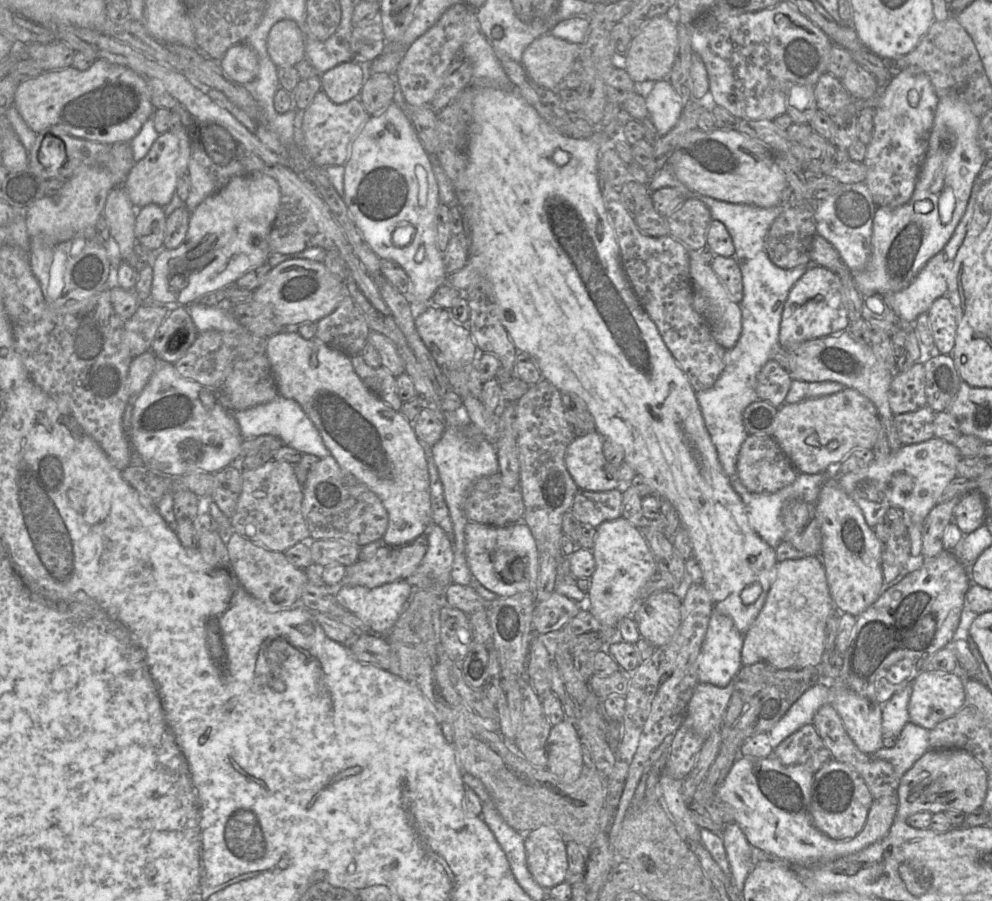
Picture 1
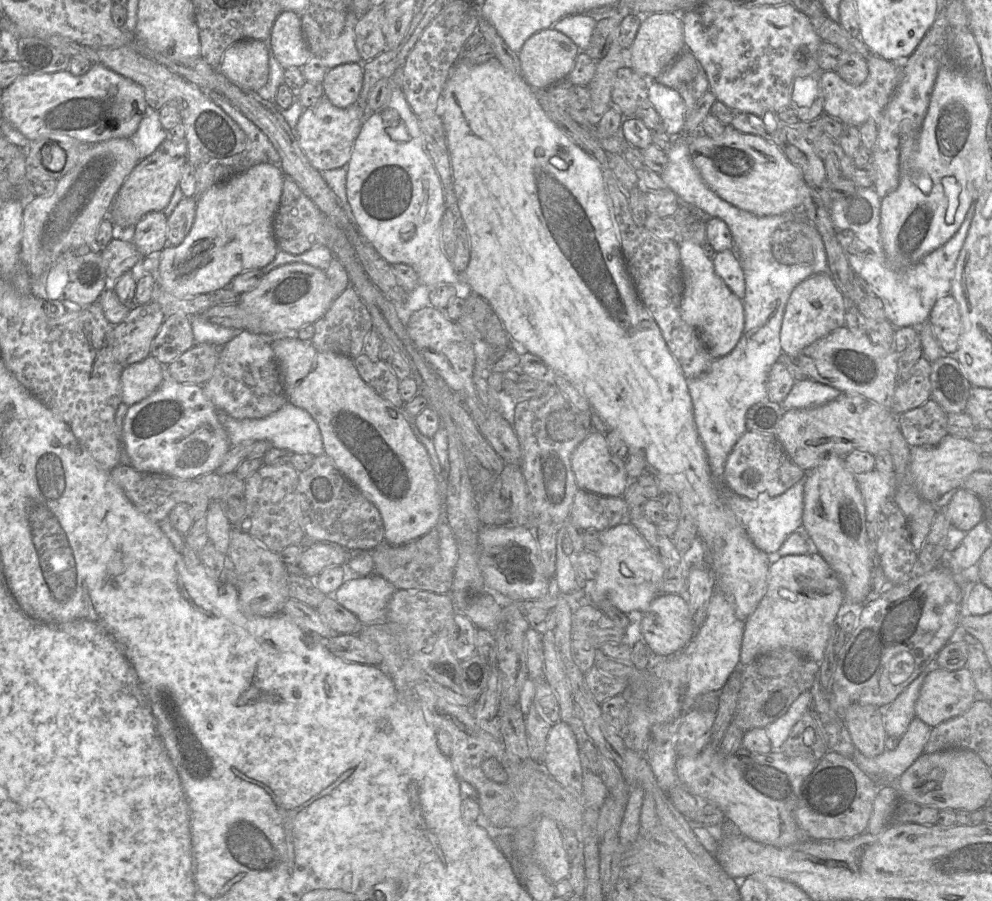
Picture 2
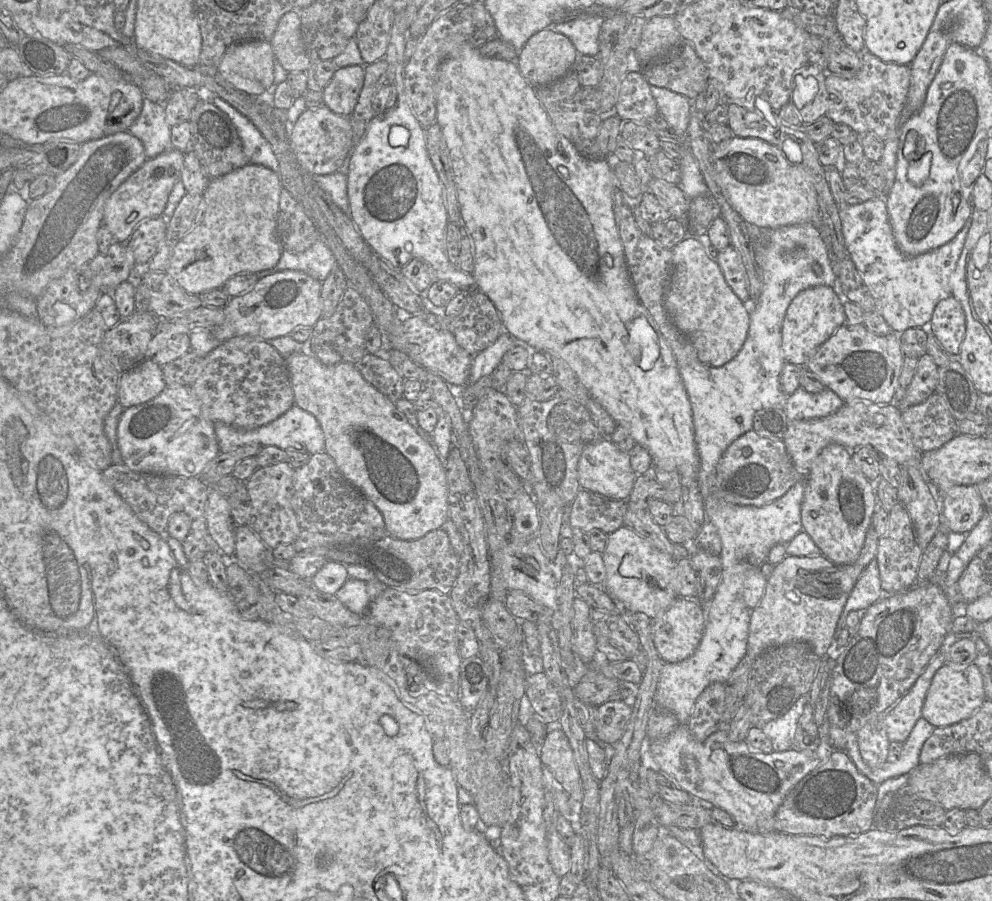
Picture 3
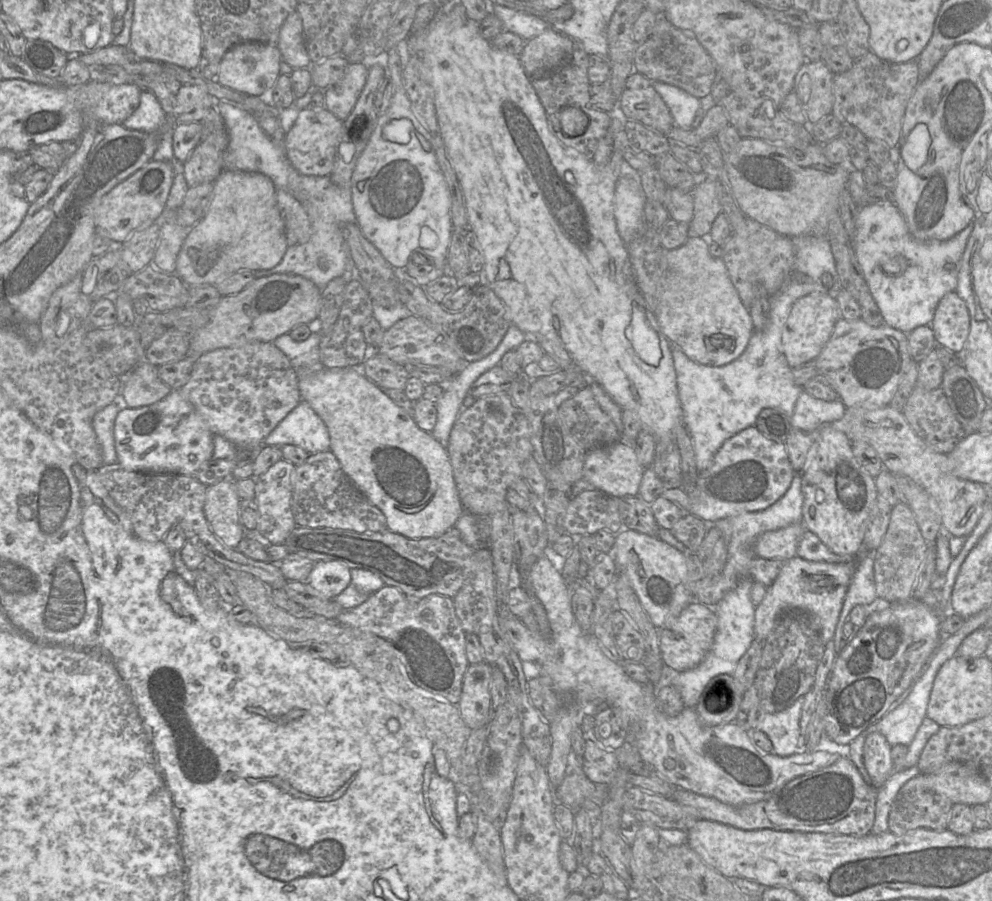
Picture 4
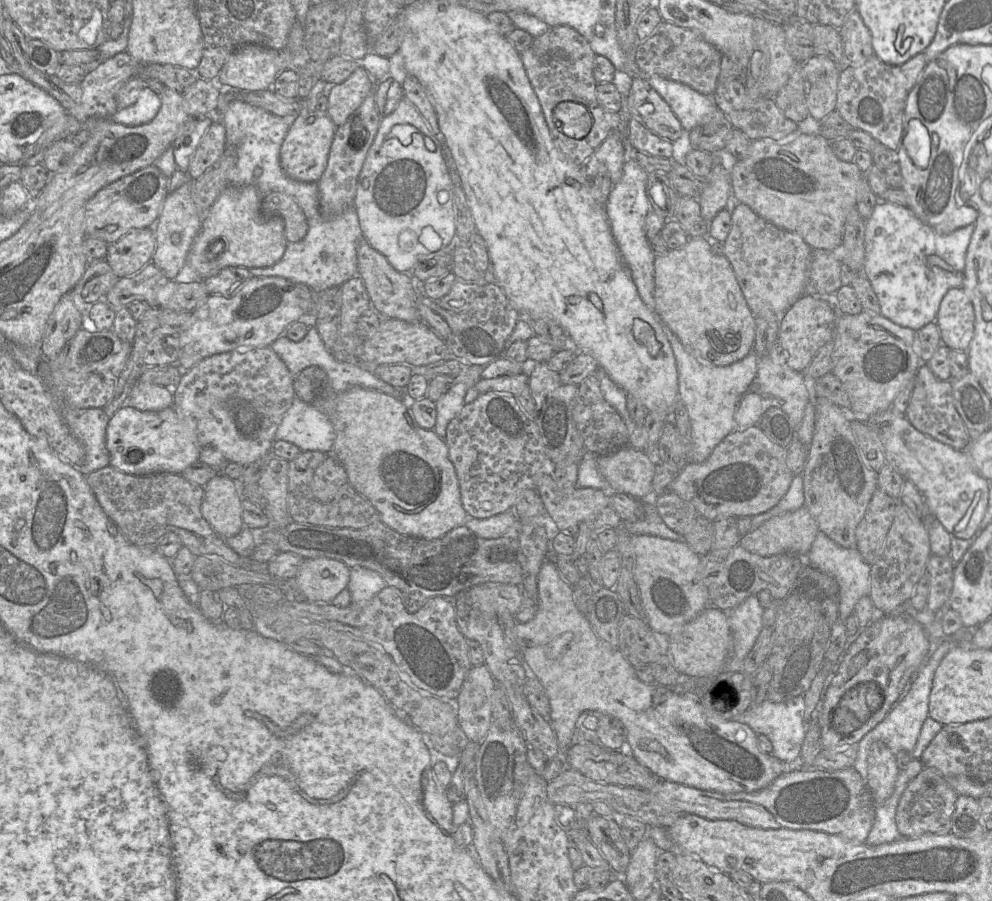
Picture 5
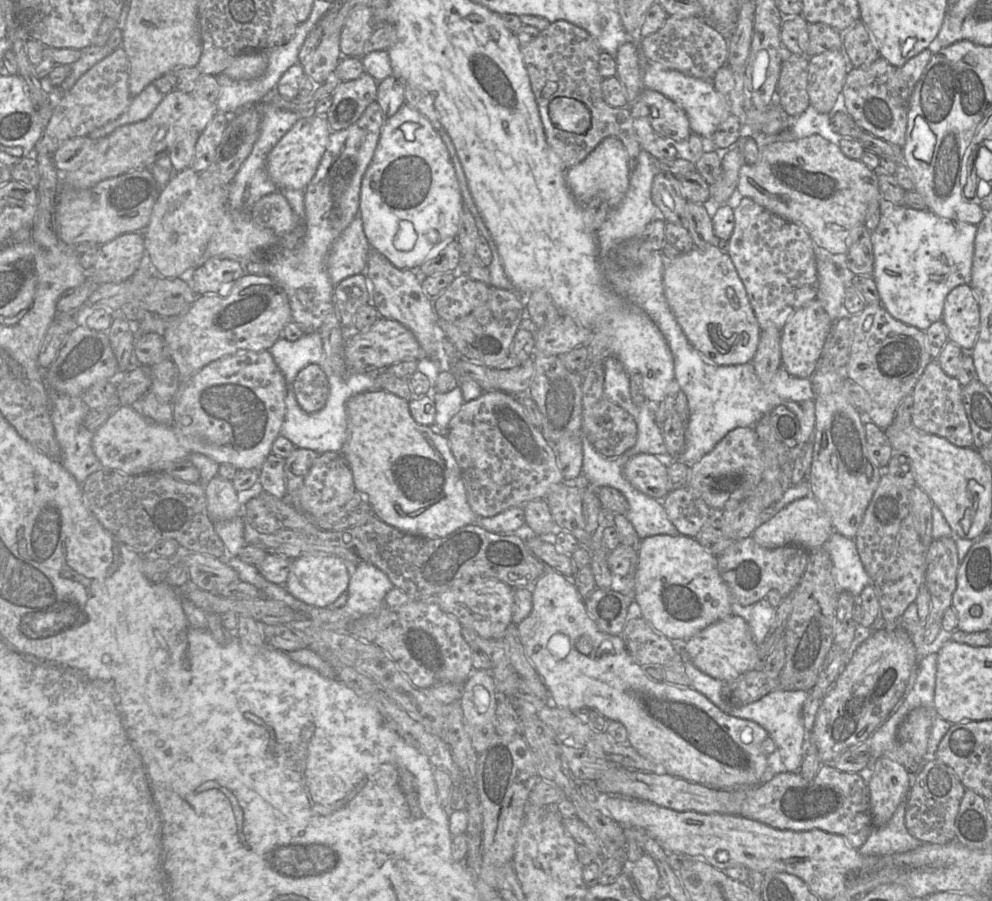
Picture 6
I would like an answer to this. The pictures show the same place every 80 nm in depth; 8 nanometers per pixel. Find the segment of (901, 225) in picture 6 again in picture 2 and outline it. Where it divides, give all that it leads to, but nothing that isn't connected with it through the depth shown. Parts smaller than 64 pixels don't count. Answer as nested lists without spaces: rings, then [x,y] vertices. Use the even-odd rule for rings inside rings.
[[[858,187],[853,195],[832,201],[831,221],[850,267],[857,276],[865,280],[882,301],[887,320],[896,329],[918,328],[929,319],[935,302],[950,295],[951,279],[973,219],[976,201],[972,201],[960,228],[944,245],[930,252],[911,267],[898,271],[890,265],[883,247],[880,230],[881,200],[874,188]]]

